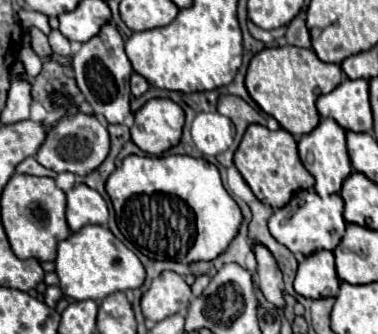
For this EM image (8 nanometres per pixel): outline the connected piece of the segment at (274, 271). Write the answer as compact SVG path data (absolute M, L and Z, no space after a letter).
M255 245L255 257L257 257L257 275L259 275L261 293L265 295L265 299L269 303L283 309L285 307L283 279L281 279L281 271L279 271L273 255L263 245Z

